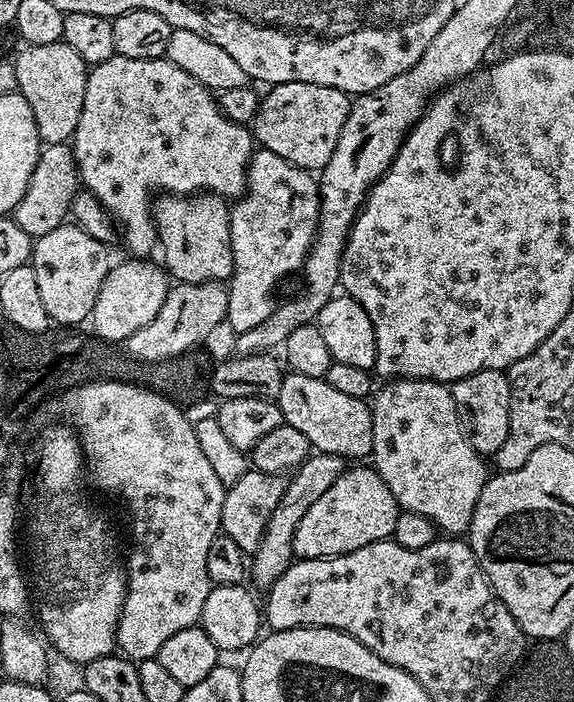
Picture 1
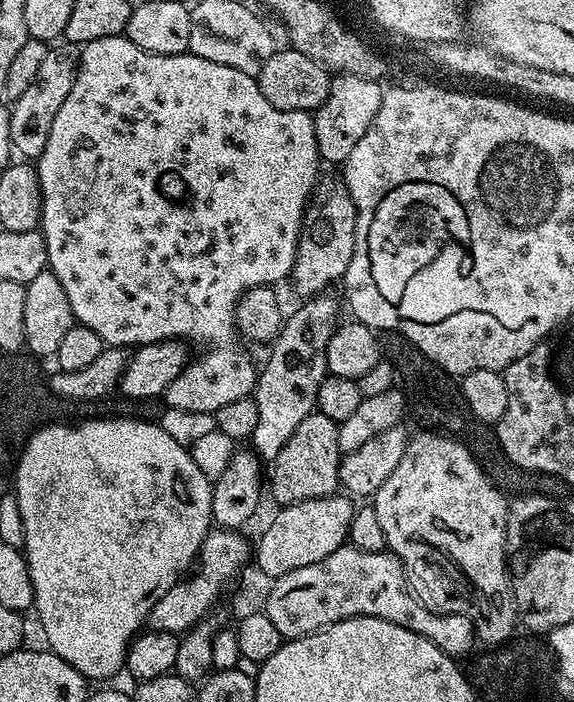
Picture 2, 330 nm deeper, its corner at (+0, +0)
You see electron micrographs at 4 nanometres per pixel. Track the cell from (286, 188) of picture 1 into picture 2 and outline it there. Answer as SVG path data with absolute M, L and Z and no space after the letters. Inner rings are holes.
M339 175L324 176L316 184L316 193L311 193L304 210L304 224L300 227L300 245L296 248L296 261L292 267L290 284L296 287L300 298L319 296L332 283L343 281L346 266L350 266L350 258L354 258L354 242L356 241L356 207L350 198L350 190L344 185Z

